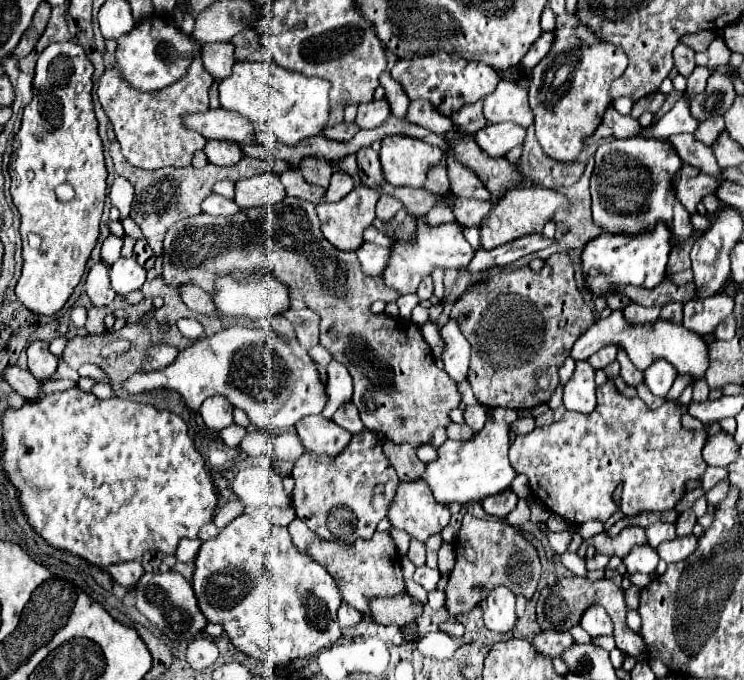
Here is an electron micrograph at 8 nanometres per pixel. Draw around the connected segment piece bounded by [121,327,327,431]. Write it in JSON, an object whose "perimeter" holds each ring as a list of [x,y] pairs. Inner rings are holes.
{"perimeter":[[[231,327],[203,337],[183,349],[175,363],[163,371],[135,373],[121,385],[127,395],[161,387],[181,393],[185,405],[193,411],[205,399],[221,395],[233,407],[243,409],[259,431],[291,429],[301,417],[321,413],[327,405],[319,369],[297,339],[281,339],[277,333],[261,333],[257,327]]]}

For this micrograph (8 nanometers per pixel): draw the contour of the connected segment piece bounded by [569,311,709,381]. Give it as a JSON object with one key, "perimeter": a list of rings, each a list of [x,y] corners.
{"perimeter":[[[613,311],[607,319],[599,319],[597,323],[593,323],[585,331],[585,335],[581,335],[579,341],[575,341],[569,355],[575,361],[583,361],[593,353],[597,353],[597,349],[601,349],[603,345],[611,345],[611,343],[621,345],[627,351],[633,365],[637,365],[637,369],[641,371],[645,371],[655,359],[667,359],[677,369],[677,375],[689,375],[693,381],[705,379],[709,359],[707,359],[707,345],[703,337],[699,337],[697,333],[691,333],[683,325],[675,325],[663,319],[657,319],[655,323],[649,323],[649,325],[629,325],[623,319],[621,311]]]}

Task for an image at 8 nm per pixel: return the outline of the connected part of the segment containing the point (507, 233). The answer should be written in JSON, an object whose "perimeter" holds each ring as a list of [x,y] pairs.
{"perimeter":[[[523,187],[523,189],[507,191],[507,195],[501,201],[497,201],[497,205],[489,211],[483,225],[479,227],[481,229],[481,243],[485,249],[493,249],[493,247],[501,247],[509,241],[515,241],[519,237],[541,233],[545,223],[549,219],[553,219],[555,213],[561,209],[565,209],[565,211],[569,209],[569,199],[555,189]]]}

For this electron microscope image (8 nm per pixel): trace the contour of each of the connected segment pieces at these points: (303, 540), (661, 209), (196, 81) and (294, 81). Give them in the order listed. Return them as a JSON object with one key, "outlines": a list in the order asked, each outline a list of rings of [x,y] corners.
{"outlines":[[[[295,519],[289,525],[289,535],[303,553],[309,553],[309,557],[313,557],[337,581],[345,603],[355,607],[361,615],[369,615],[367,603],[371,597],[395,597],[403,593],[401,563],[397,559],[397,551],[389,533],[375,533],[367,541],[357,539],[355,543],[333,543],[321,541],[303,521]]],[[[645,137],[613,139],[601,143],[595,153],[595,169],[591,175],[591,201],[593,221],[605,233],[625,233],[637,237],[651,233],[657,221],[663,221],[671,231],[671,245],[679,249],[693,235],[691,215],[677,201],[673,189],[673,177],[681,171],[683,161],[667,141],[655,141]]],[[[197,57],[191,63],[191,69],[187,71],[185,79],[155,91],[145,93],[139,89],[133,89],[127,81],[121,81],[113,69],[105,71],[97,89],[99,101],[109,117],[109,121],[115,127],[115,137],[121,145],[123,157],[139,169],[161,169],[161,167],[187,167],[191,165],[191,157],[195,151],[205,147],[205,137],[199,133],[185,129],[181,125],[183,113],[199,113],[209,109],[207,91],[213,83],[213,77],[203,69],[201,59]]],[[[243,61],[233,67],[233,73],[219,83],[219,103],[227,111],[235,111],[253,123],[257,133],[275,133],[275,137],[285,145],[295,145],[307,137],[319,135],[329,117],[329,81],[319,77],[303,77],[301,73],[287,71],[277,63]]]]}

